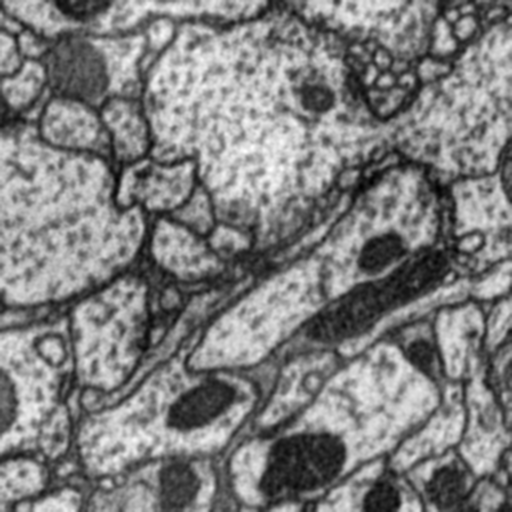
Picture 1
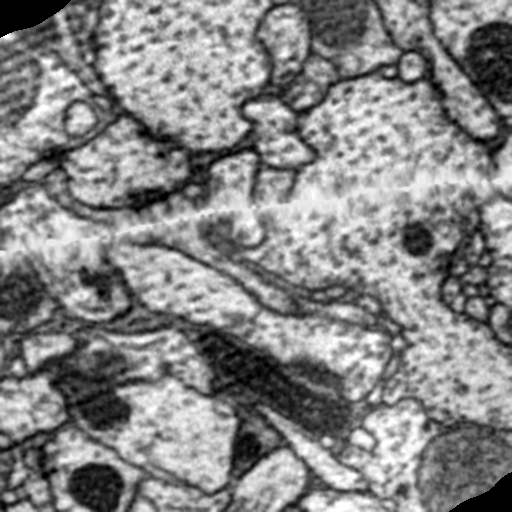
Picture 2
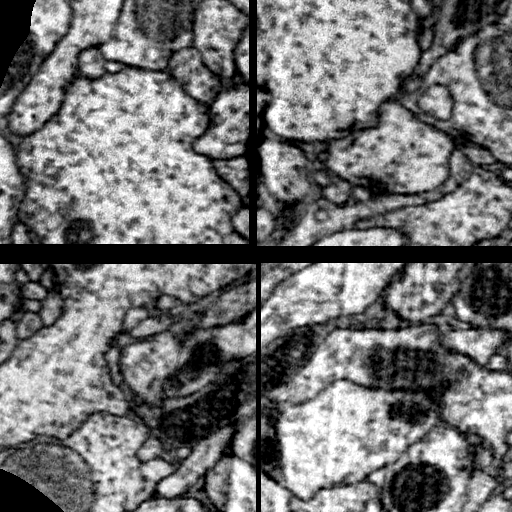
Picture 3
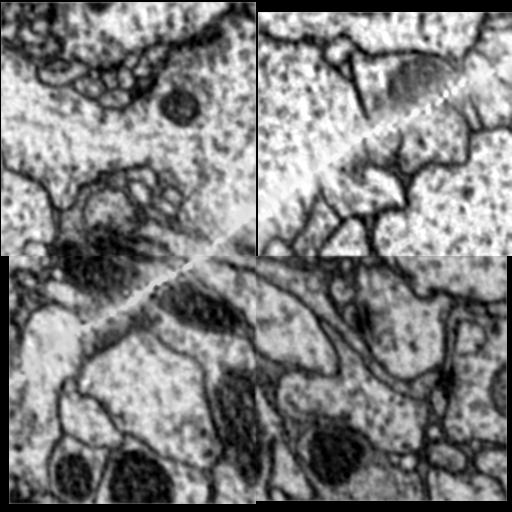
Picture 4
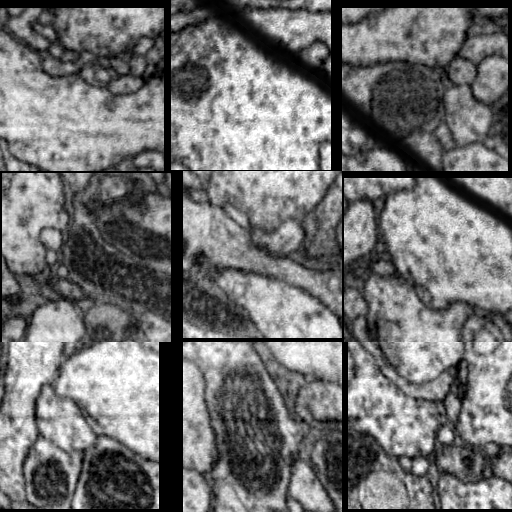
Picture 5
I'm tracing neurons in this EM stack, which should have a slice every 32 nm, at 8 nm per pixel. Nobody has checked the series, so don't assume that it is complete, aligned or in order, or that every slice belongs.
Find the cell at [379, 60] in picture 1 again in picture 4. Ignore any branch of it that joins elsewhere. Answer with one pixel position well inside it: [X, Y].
[127, 82]

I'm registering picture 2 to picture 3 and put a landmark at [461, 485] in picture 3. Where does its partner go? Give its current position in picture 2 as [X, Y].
[56, 487]

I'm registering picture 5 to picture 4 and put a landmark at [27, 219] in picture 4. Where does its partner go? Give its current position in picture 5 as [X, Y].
[42, 205]

